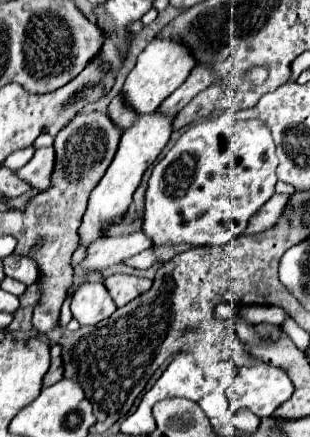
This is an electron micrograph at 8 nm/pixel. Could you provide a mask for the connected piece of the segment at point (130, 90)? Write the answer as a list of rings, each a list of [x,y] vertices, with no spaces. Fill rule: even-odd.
[[[155,38],[153,42],[149,42],[149,46],[139,54],[135,68],[131,70],[131,74],[125,80],[125,86],[121,90],[123,102],[137,114],[143,116],[145,112],[155,112],[159,108],[159,104],[175,90],[179,88],[189,72],[193,70],[195,60],[193,56],[185,50],[185,46],[177,44],[175,40],[163,40],[163,38]]]

